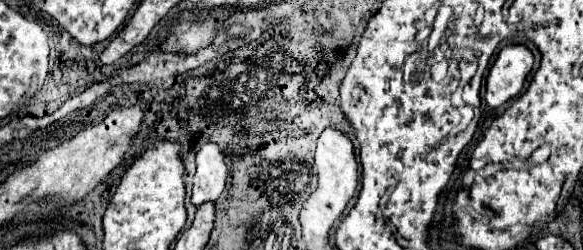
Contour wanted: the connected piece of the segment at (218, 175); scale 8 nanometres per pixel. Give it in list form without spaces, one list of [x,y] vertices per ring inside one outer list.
[[[207,142],[197,152],[197,172],[193,178],[193,196],[191,204],[199,206],[207,200],[215,202],[227,180],[227,166],[223,160],[223,152],[217,144]]]

